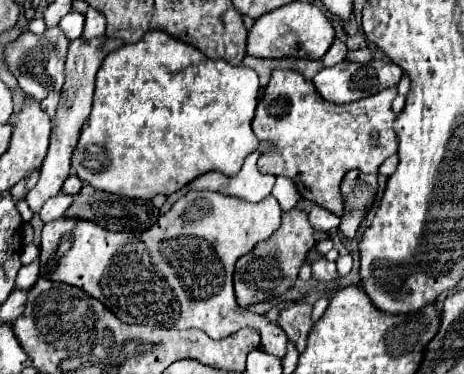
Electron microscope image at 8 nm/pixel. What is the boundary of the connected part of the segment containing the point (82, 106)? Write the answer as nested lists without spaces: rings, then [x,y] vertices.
[[[98,37],[92,41],[84,41],[84,39],[76,39],[70,43],[68,49],[68,57],[66,57],[66,65],[64,65],[64,73],[66,73],[66,81],[62,87],[62,97],[60,97],[60,105],[56,109],[56,115],[52,117],[52,137],[50,137],[50,147],[48,153],[44,157],[42,169],[40,169],[40,181],[28,191],[26,201],[28,207],[38,213],[44,205],[46,199],[54,197],[56,193],[60,193],[62,183],[68,179],[70,175],[70,157],[72,151],[76,147],[78,141],[78,133],[84,125],[84,121],[88,119],[90,107],[92,107],[92,95],[94,95],[94,77],[98,73],[98,67],[102,65],[104,57],[112,51],[116,51],[120,45],[124,45],[122,41],[116,39],[108,39],[108,37]]]

